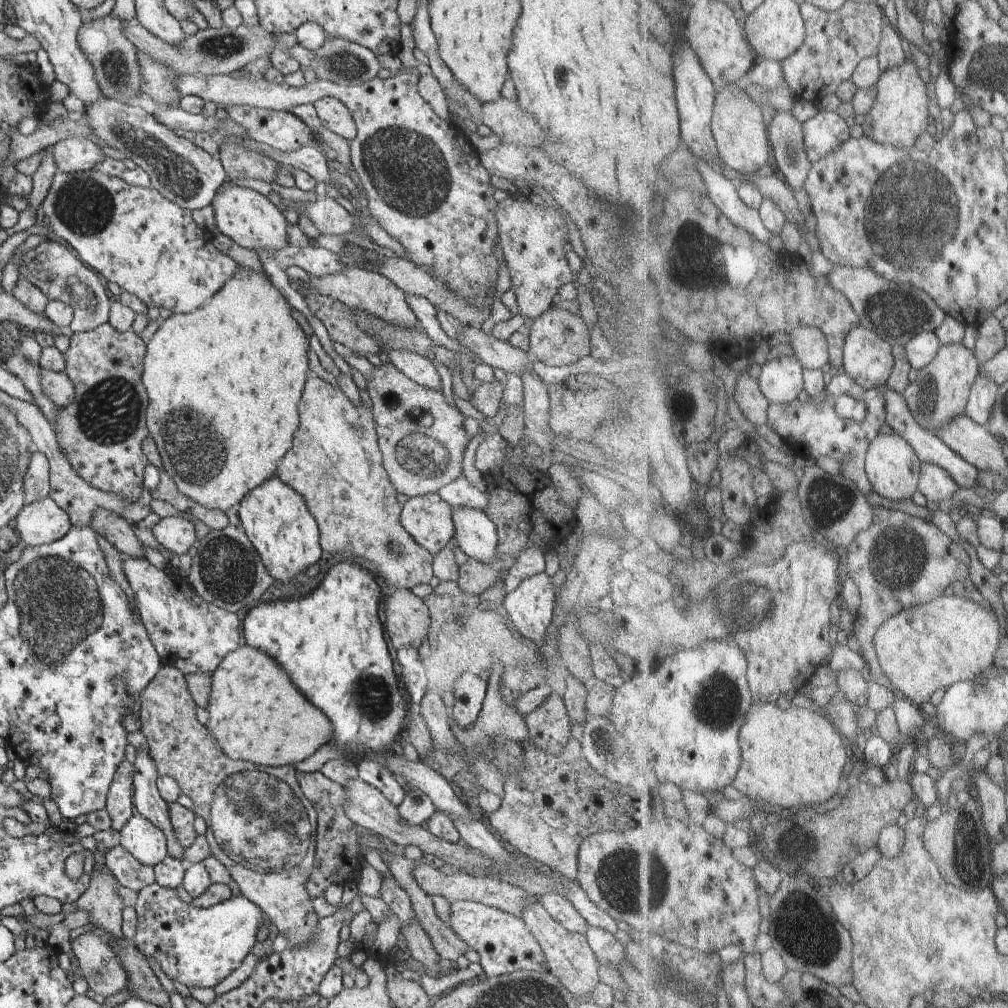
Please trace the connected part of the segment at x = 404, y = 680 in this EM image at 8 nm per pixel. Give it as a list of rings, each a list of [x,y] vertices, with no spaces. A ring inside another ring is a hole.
[[[402,647],[397,650],[396,658],[400,664],[401,683],[406,686],[410,694],[413,707],[417,707],[428,691],[424,667],[422,667],[421,660],[418,659],[418,650],[412,647]]]

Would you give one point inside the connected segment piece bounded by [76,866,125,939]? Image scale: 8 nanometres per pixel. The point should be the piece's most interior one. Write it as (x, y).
(101, 901)

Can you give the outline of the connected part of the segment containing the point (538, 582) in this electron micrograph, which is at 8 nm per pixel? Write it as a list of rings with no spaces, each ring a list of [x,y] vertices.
[[[542,571],[505,594],[503,606],[519,632],[535,644],[546,641],[556,602],[555,579]]]

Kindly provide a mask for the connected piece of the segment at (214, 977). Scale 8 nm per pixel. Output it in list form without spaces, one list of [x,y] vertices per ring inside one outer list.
[[[156,882],[139,890],[134,908],[138,919],[134,945],[146,956],[156,958],[168,978],[175,978],[188,988],[214,988],[234,972],[257,943],[256,934],[265,915],[241,893],[216,905],[198,908],[182,901],[176,889]]]

